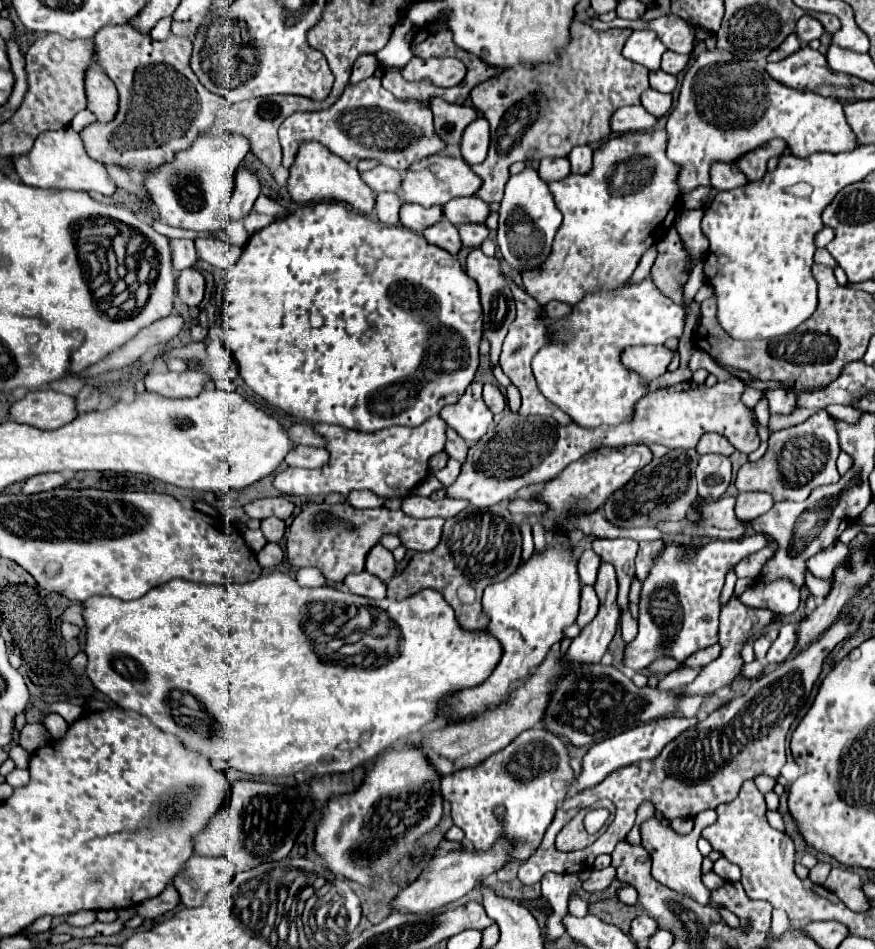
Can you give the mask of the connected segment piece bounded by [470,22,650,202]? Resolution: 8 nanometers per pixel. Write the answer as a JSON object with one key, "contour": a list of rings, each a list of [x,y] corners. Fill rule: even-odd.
{"contour":[[[574,22],[570,26],[570,42],[568,46],[558,52],[556,62],[550,64],[534,64],[530,68],[518,64],[506,68],[500,76],[490,78],[478,84],[470,98],[476,110],[484,114],[490,122],[490,150],[482,164],[472,166],[472,170],[484,180],[482,188],[478,190],[478,198],[484,202],[500,202],[504,186],[508,182],[508,168],[518,160],[534,162],[542,158],[554,156],[568,156],[574,146],[580,144],[596,144],[604,140],[610,130],[610,116],[628,104],[640,104],[640,94],[648,90],[648,70],[642,64],[626,60],[622,56],[622,46],[632,30],[608,30],[608,32],[594,32],[590,26],[582,22]]]}

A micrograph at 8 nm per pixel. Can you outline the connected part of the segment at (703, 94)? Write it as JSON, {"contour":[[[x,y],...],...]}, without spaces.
{"contour":[[[704,50],[698,54],[694,64],[686,70],[678,104],[668,116],[668,158],[682,166],[680,172],[680,188],[682,194],[688,194],[696,186],[708,186],[710,184],[710,166],[714,162],[736,162],[740,156],[768,144],[774,138],[782,138],[790,152],[800,158],[808,158],[816,152],[848,152],[854,150],[856,138],[846,124],[842,102],[836,98],[826,98],[814,92],[802,92],[792,90],[768,76],[764,70],[764,64],[752,62],[752,60],[740,60],[732,56],[728,50]]]}

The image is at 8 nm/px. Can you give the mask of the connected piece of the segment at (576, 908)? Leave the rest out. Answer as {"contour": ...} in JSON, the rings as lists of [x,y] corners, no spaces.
{"contour":[[[572,890],[572,894],[570,894],[570,912],[574,916],[586,916],[588,914],[588,902],[582,900],[576,890]]]}

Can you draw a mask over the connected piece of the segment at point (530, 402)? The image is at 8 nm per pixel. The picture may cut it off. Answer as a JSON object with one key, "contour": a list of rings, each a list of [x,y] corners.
{"contour":[[[510,280],[510,286],[512,286],[512,294],[514,294],[514,300],[516,300],[516,320],[512,322],[512,328],[504,340],[504,346],[502,346],[502,354],[500,354],[500,364],[502,364],[502,370],[504,374],[512,380],[514,386],[518,386],[520,394],[522,394],[522,406],[520,406],[520,416],[530,416],[530,414],[538,414],[538,416],[550,416],[554,420],[558,420],[560,424],[568,424],[572,422],[566,412],[562,412],[560,408],[556,408],[550,400],[544,400],[542,392],[538,390],[536,386],[536,380],[534,380],[534,374],[532,374],[532,356],[540,350],[540,346],[546,344],[546,332],[548,332],[548,326],[554,322],[554,320],[542,320],[542,318],[536,318],[538,312],[540,312],[540,304],[528,296],[528,292],[524,292],[522,288],[518,288],[512,280]]]}

